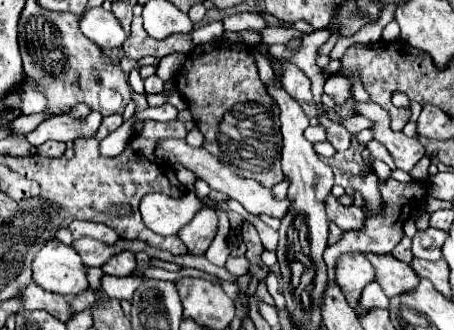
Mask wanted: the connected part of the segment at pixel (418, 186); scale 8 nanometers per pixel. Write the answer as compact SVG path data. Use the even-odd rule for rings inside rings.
M391 177L389 179L379 179L379 193L381 193L381 197L385 197L383 209L379 209L379 211L373 213L373 211L369 211L363 205L363 213L365 213L363 227L355 229L355 231L347 231L339 243L335 243L335 245L331 245L331 247L325 249L323 259L325 259L325 265L327 265L327 271L329 271L331 279L335 279L337 257L343 255L343 253L351 253L351 251L359 251L359 253L365 253L365 251L371 251L371 253L391 253L391 249L397 247L397 243L405 235L403 233L403 225L409 219L411 211L415 211L415 205L421 205L423 199L425 199L425 195L427 195L423 181L413 181L411 185L409 183L403 185L403 183L399 183L399 181L391 179Z

